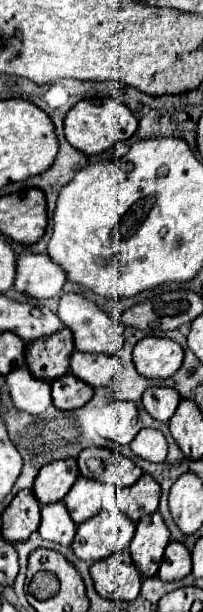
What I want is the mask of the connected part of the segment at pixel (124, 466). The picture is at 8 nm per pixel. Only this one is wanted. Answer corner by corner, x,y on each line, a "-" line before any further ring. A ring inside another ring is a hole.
88,447
88,449
84,449
84,453
80,453
80,457
78,457
78,469
80,469
82,477
96,479
96,481
102,481
102,483
108,483
108,485
116,485
120,489
134,485
140,479
140,475
142,475
140,467
136,467
130,459
122,457
116,451
98,449
98,447
-
90,457
102,459
104,469
100,469
96,473
88,471
86,469
86,459
90,459

